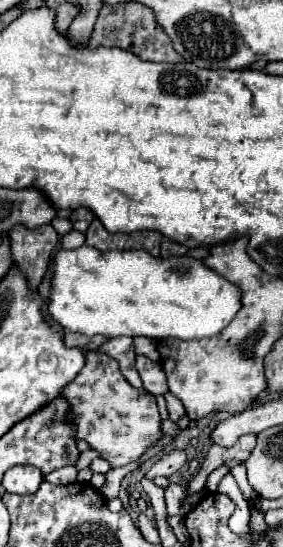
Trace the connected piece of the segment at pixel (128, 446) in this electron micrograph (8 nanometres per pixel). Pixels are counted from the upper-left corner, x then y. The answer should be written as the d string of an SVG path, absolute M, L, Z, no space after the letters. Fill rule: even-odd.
M85 352L83 370L63 388L63 394L69 400L75 416L77 438L87 440L91 448L101 452L101 458L113 468L137 460L163 436L155 396L127 384L119 372L119 364L109 356L103 356L103 352Z

